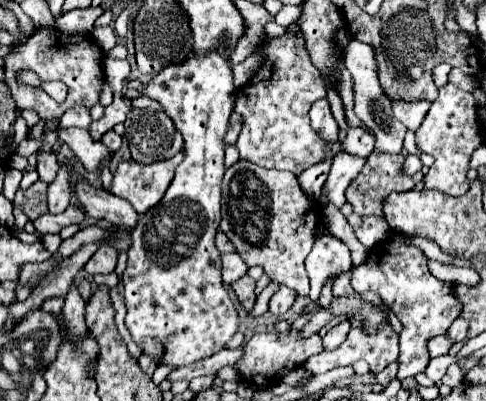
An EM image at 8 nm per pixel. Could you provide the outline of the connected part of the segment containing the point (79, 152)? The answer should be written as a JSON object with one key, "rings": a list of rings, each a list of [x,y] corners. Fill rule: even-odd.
{"rings":[[[59,120],[46,123],[46,129],[52,129],[52,131],[58,129],[58,137],[69,146],[76,155],[76,159],[88,171],[100,171],[100,165],[106,159],[108,149],[102,145],[101,141],[92,140],[87,130],[77,127],[60,129]]]}

